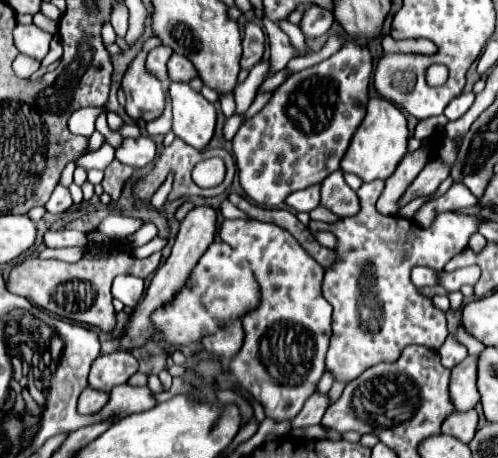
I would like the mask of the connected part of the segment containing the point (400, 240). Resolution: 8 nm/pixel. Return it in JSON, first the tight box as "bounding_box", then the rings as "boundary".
{"bounding_box":[310,180,478,382],"boundary":[[[374,180],[368,184],[362,184],[358,190],[358,198],[362,202],[362,210],[356,216],[342,218],[334,224],[324,222],[310,222],[310,232],[332,232],[338,238],[338,262],[326,270],[322,292],[324,298],[332,304],[334,316],[332,316],[332,338],[330,348],[326,354],[326,368],[334,372],[336,380],[350,382],[356,376],[360,376],[366,368],[378,362],[394,362],[402,348],[408,344],[422,344],[430,350],[438,350],[440,344],[448,336],[446,318],[444,312],[436,310],[432,306],[432,300],[422,298],[418,292],[414,292],[414,284],[410,282],[410,268],[412,266],[428,266],[440,271],[448,264],[452,256],[456,256],[462,248],[466,248],[468,238],[472,232],[476,232],[478,218],[464,216],[456,212],[444,212],[438,214],[434,224],[430,228],[416,226],[414,220],[406,220],[400,216],[384,216],[376,210],[376,200],[384,190],[384,180]]]}

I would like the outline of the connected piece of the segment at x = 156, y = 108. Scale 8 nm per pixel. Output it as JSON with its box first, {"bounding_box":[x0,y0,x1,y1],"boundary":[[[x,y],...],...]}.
{"bounding_box":[122,36,164,122],"boundary":[[[156,36],[148,38],[122,76],[122,90],[126,94],[126,112],[130,118],[144,118],[146,122],[150,122],[158,118],[164,110],[162,82],[146,68],[146,56],[158,44],[160,40]]]}

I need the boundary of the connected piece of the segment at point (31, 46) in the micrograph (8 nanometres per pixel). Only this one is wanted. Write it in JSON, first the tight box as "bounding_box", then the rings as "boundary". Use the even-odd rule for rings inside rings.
{"bounding_box":[14,24,52,60],"boundary":[[[18,24],[14,28],[14,46],[18,48],[20,54],[32,56],[36,60],[42,60],[48,54],[48,44],[52,40],[52,34],[40,30],[34,24]]]}

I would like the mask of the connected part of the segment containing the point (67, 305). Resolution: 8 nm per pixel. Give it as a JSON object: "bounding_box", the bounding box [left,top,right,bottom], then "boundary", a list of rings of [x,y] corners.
{"bounding_box":[8,252,160,334],"boundary":[[[120,252],[108,260],[80,260],[76,264],[60,262],[60,260],[42,260],[42,258],[26,258],[18,266],[12,268],[8,290],[28,298],[32,304],[44,308],[46,312],[60,316],[70,322],[92,326],[100,332],[110,334],[116,328],[116,312],[112,308],[110,286],[118,274],[142,274],[146,278],[160,264],[160,252],[154,252],[148,258],[134,258],[128,252]]]}

